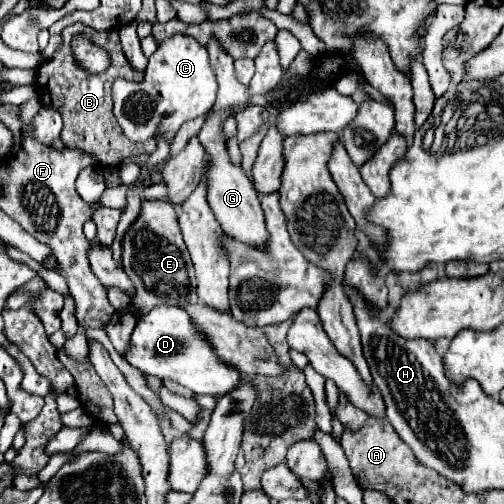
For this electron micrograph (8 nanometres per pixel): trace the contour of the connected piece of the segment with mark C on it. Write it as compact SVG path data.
M170 36L148 58L142 82L130 82L126 78L114 80L112 100L114 116L132 142L146 142L150 136L162 132L172 138L186 120L208 112L216 102L216 74L212 72L208 50L192 36Z

